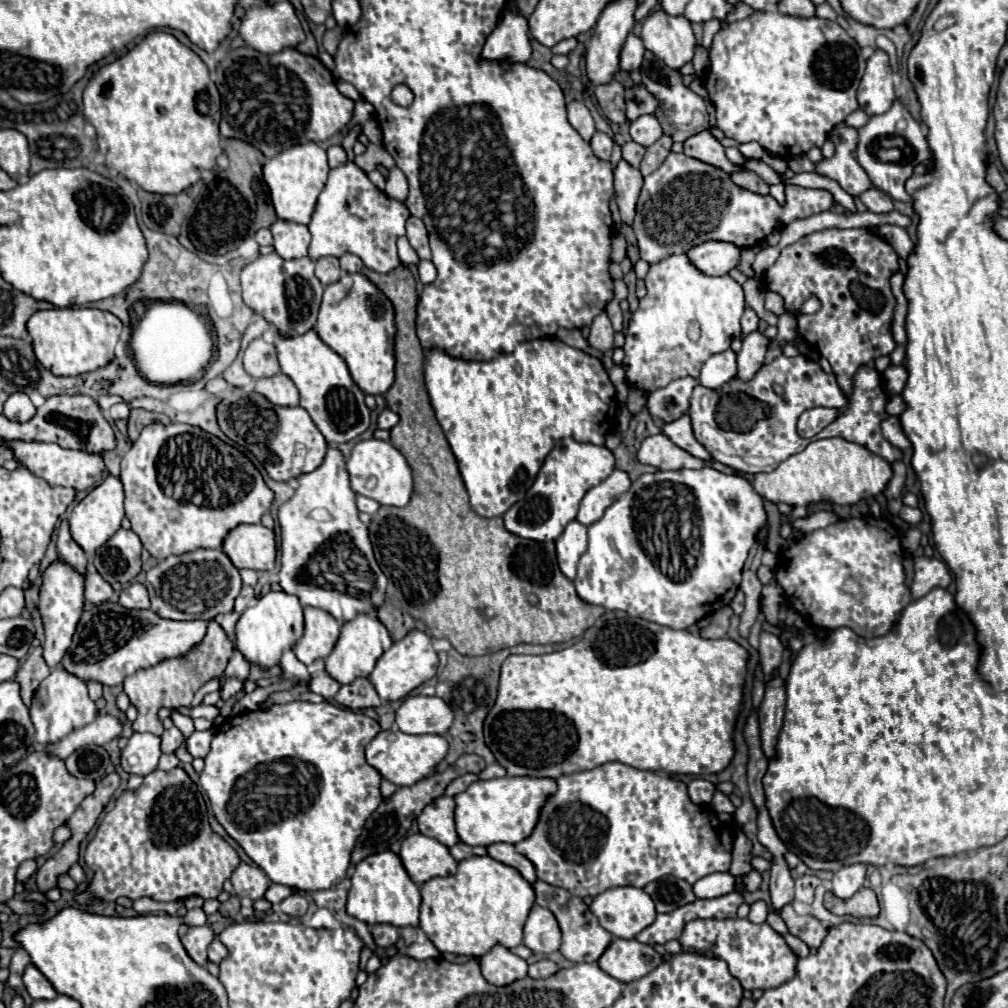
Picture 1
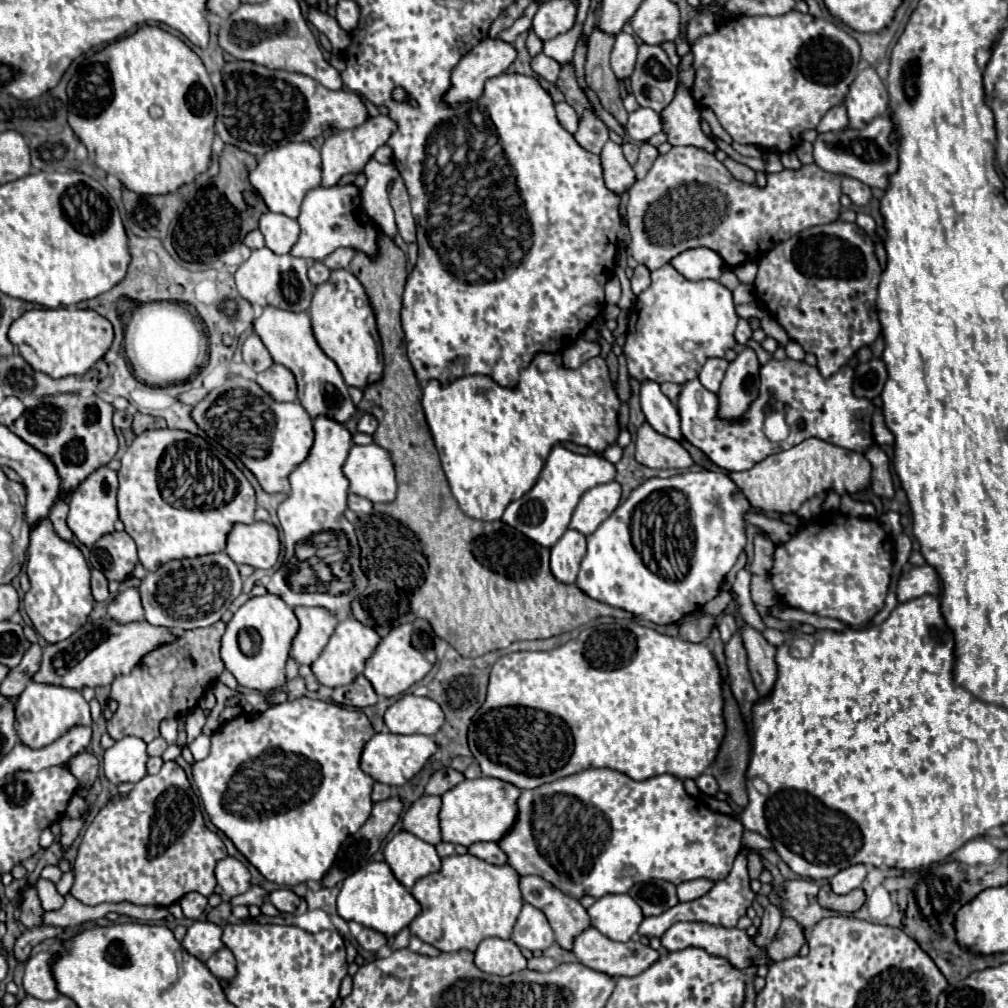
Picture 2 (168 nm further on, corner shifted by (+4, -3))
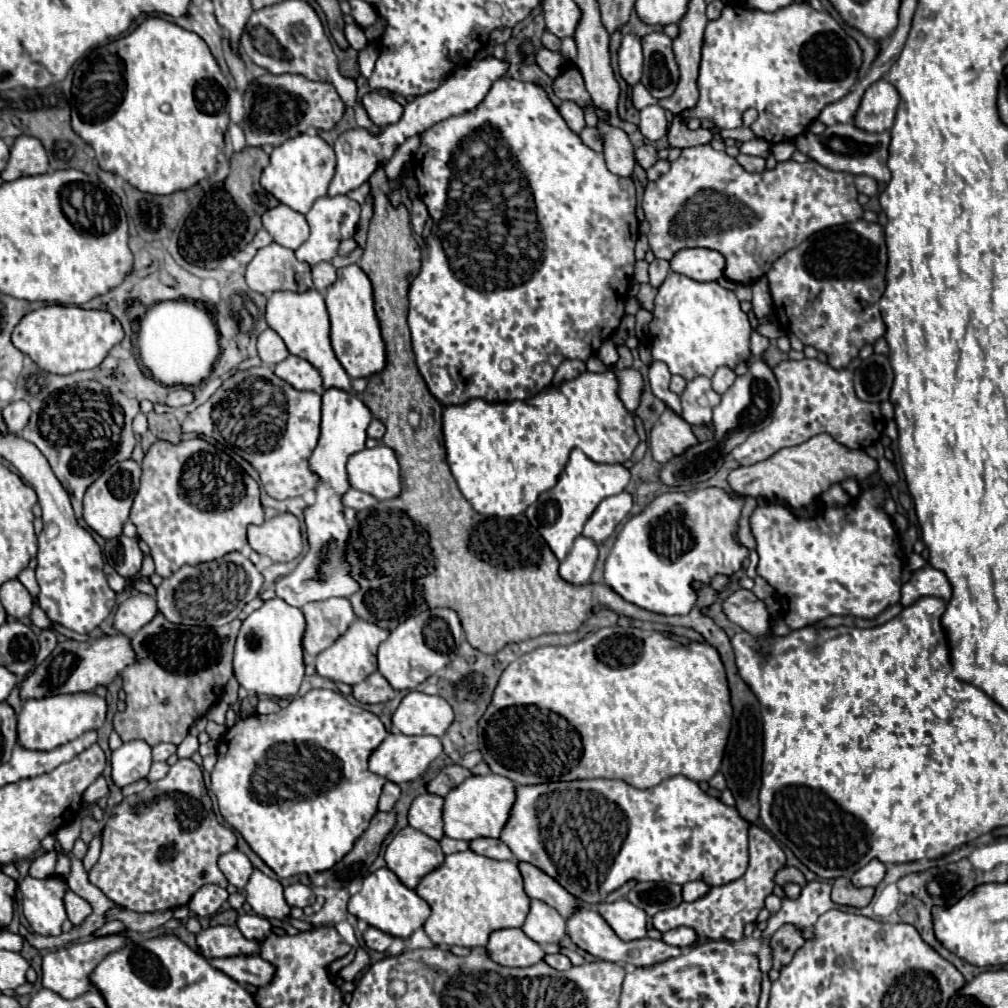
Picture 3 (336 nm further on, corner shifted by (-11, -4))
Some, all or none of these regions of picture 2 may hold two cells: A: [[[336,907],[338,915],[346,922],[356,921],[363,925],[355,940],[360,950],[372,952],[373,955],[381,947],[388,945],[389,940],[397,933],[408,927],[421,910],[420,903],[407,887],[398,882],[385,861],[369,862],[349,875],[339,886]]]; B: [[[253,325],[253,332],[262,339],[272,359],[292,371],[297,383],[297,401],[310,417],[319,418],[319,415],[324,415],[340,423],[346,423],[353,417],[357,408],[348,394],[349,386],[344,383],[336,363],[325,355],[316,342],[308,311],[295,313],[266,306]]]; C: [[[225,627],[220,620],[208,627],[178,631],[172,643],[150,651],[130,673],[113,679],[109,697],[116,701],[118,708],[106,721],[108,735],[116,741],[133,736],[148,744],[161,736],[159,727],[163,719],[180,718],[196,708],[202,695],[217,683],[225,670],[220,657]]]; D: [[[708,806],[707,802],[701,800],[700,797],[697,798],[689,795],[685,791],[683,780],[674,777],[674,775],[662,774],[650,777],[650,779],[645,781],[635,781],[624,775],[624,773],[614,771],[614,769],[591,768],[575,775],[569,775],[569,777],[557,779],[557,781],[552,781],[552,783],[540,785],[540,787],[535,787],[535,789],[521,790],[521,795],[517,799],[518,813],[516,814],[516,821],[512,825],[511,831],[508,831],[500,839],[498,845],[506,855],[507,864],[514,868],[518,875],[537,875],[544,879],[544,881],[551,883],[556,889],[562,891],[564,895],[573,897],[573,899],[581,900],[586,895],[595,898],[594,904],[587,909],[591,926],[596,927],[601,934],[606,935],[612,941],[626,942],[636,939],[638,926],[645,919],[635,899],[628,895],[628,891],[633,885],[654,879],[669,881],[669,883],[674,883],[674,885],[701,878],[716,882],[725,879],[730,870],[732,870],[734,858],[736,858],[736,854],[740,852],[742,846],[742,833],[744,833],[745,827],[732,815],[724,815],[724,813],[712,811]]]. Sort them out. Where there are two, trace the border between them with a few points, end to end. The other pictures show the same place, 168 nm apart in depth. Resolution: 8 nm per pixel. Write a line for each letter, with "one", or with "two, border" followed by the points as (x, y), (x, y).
A: two, border (363, 927), (367, 926), (378, 930), (388, 940)
B: one
C: one
D: two, border (627, 893), (604, 894), (595, 899)

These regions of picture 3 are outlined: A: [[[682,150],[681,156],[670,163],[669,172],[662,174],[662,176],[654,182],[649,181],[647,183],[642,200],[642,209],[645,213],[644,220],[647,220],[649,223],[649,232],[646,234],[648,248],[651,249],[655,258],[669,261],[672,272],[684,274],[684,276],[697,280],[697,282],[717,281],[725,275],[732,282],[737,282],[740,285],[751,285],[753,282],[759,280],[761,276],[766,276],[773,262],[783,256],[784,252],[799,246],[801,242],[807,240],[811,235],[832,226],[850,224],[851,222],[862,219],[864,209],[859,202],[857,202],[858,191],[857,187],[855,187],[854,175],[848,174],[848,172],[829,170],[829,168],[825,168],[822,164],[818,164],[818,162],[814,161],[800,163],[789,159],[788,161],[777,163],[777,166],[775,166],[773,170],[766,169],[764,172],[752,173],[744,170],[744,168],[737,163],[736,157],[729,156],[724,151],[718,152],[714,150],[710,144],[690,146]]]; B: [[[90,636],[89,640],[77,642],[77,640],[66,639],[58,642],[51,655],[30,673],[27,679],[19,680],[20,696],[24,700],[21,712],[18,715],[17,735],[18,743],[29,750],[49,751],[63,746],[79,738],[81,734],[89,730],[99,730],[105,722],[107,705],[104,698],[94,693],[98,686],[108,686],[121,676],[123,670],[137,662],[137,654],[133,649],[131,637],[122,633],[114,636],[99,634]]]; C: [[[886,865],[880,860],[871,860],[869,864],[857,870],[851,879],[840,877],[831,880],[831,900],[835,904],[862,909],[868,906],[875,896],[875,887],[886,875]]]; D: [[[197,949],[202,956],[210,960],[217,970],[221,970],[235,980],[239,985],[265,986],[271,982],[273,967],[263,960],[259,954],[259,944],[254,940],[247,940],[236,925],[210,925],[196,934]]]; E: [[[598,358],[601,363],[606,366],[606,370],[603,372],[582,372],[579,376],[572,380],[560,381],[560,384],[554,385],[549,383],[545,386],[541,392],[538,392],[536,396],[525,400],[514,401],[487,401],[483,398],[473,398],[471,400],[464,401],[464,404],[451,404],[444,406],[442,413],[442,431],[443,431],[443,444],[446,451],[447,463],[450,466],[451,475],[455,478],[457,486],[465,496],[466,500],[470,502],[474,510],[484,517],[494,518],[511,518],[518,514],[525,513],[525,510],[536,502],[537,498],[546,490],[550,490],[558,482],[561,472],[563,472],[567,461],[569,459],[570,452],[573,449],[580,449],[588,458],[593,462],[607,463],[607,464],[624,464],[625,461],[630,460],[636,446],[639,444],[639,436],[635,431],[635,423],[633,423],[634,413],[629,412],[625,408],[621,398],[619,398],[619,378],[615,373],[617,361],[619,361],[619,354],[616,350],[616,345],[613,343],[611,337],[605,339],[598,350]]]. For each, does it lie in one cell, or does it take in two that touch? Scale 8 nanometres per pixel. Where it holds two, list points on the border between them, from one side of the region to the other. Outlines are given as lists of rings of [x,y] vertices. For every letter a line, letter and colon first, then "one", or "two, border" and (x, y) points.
A: two, border (669, 261), (680, 250), (687, 247), (715, 249), (724, 258), (724, 274)
B: two, border (93, 692), (56, 693), (40, 698), (33, 697), (24, 701)
C: two, border (850, 879), (856, 887), (874, 887)
D: two, border (257, 954), (214, 957), (210, 961)
E: one

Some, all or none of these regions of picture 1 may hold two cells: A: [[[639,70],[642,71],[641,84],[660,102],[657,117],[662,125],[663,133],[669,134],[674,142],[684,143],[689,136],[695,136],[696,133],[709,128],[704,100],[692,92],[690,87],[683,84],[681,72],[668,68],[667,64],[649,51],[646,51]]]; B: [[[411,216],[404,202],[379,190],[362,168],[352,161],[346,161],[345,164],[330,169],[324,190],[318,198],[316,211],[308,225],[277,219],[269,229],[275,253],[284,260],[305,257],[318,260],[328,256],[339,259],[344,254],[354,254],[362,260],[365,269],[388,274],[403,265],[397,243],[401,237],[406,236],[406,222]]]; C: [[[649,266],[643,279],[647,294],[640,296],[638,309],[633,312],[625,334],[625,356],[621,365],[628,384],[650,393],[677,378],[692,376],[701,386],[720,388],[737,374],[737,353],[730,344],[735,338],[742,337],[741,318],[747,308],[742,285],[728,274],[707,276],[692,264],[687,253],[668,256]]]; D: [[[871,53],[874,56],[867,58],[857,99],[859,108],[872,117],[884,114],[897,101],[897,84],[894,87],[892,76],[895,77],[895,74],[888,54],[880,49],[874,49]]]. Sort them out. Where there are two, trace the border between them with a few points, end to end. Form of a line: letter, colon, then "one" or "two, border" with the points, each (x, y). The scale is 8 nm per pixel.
A: one
B: two, border (307, 225), (311, 234), (308, 244), (309, 256)
C: two, border (730, 348), (713, 354), (701, 366), (698, 378)
D: one

